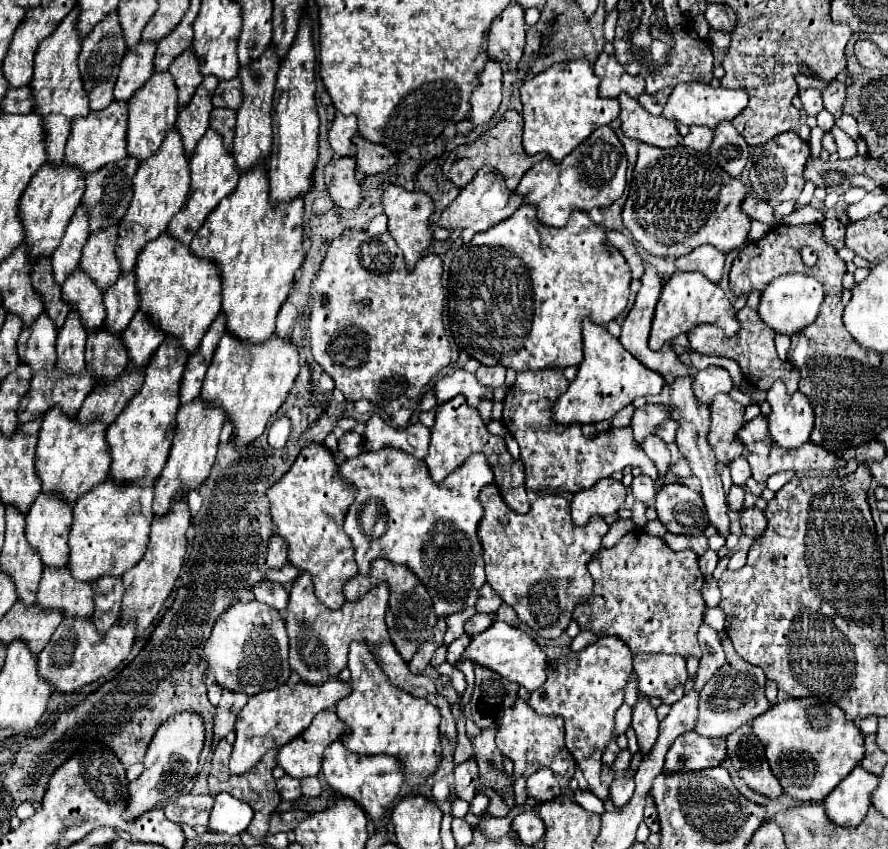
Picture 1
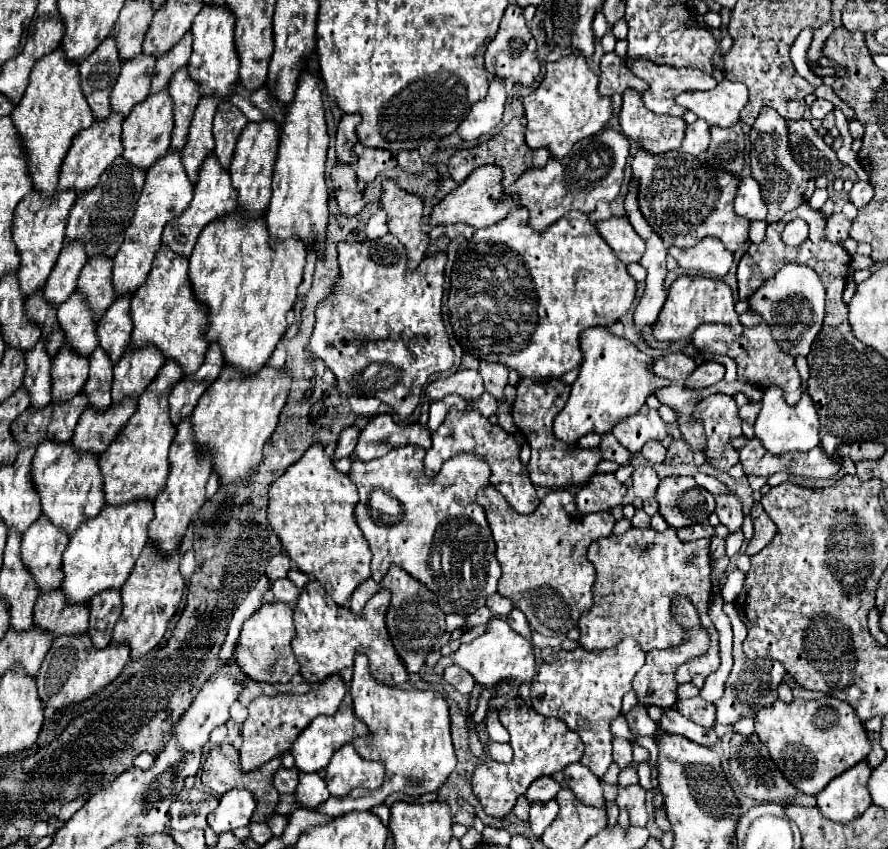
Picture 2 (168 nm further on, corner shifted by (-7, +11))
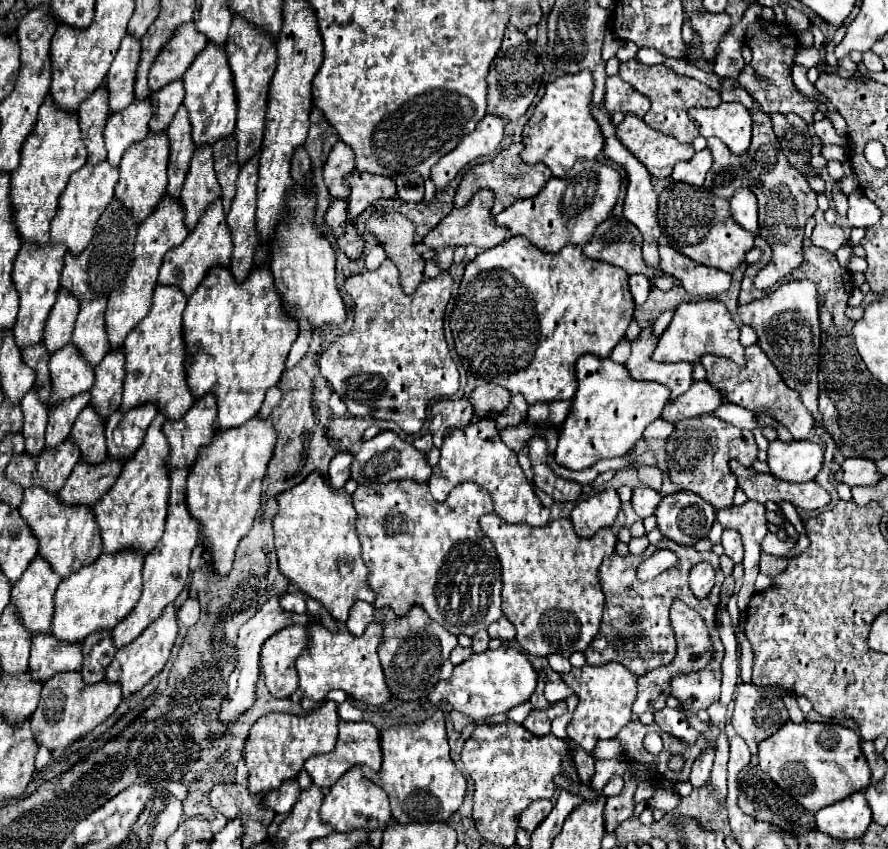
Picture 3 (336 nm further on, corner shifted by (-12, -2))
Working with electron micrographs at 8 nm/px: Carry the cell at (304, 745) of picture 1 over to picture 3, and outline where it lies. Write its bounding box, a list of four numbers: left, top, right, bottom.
[304,722,382,788]

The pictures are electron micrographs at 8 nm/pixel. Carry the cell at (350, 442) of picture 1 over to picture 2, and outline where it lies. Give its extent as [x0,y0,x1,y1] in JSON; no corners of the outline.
[333,427,359,459]

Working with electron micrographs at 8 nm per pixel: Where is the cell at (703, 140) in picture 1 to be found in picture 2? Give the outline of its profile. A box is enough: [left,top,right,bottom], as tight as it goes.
[681,119,711,157]

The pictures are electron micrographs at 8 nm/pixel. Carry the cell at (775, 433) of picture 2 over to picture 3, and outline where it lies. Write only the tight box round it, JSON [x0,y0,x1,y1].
[768,440,824,482]

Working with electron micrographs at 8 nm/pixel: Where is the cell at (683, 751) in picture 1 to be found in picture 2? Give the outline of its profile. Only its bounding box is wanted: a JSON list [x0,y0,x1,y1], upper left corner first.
[659,713,717,747]

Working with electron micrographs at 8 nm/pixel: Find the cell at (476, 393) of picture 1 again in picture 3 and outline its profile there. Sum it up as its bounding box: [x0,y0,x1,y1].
[430,398,472,446]

